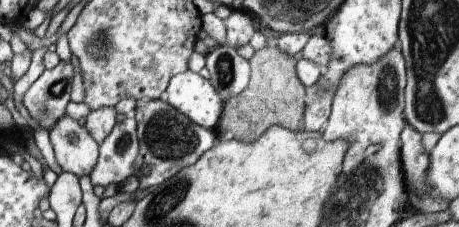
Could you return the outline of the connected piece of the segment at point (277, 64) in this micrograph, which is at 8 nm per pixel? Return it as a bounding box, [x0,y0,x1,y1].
[216,41,309,143]

